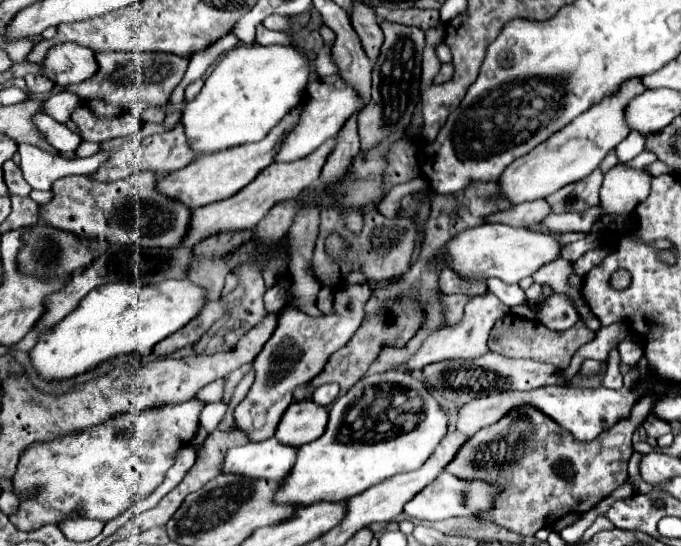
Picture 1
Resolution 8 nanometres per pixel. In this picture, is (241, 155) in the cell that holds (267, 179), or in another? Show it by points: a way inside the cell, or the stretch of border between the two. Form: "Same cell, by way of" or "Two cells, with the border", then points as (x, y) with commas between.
Two cells, with the border (193, 209), (234, 196), (242, 188), (248, 186), (252, 180), (255, 180), (256, 176), (264, 168), (267, 168), (275, 161)

